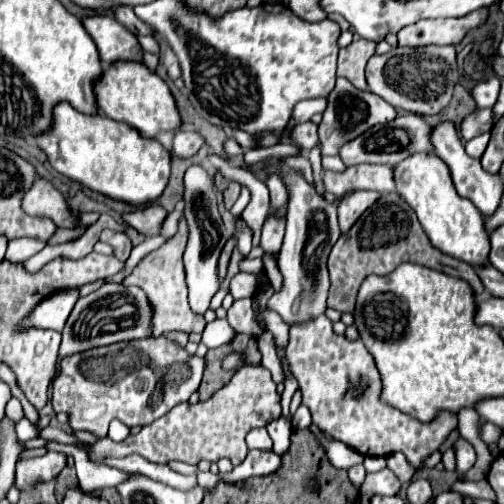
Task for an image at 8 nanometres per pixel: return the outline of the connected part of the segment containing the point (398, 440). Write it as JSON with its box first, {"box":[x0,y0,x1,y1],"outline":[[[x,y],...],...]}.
{"box":[286,314,458,468],"outline":[[[320,314],[308,322],[290,326],[290,340],[286,346],[290,370],[296,376],[302,392],[302,402],[312,414],[312,422],[320,424],[334,440],[348,444],[364,456],[386,456],[392,452],[404,452],[414,468],[422,460],[440,448],[446,436],[458,426],[454,414],[440,414],[436,422],[416,422],[408,414],[378,400],[380,378],[374,366],[374,358],[360,340],[346,340],[332,330],[332,322]]]}

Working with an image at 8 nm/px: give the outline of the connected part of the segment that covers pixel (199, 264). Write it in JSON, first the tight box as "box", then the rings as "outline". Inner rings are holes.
{"box":[184,166,228,314],"outline":[[[190,166],[184,174],[184,220],[188,222],[188,244],[184,250],[184,270],[186,284],[190,290],[190,308],[196,314],[204,314],[210,308],[210,300],[220,288],[218,284],[218,258],[228,240],[226,228],[218,212],[214,178],[202,166]]]}

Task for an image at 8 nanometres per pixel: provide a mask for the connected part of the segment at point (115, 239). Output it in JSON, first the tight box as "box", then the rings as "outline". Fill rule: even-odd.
{"box":[102,230,132,262],"outline":[[[104,230],[102,232],[102,242],[110,244],[114,248],[114,256],[120,258],[120,262],[126,262],[132,250],[132,242],[124,232],[114,232],[114,230]]]}

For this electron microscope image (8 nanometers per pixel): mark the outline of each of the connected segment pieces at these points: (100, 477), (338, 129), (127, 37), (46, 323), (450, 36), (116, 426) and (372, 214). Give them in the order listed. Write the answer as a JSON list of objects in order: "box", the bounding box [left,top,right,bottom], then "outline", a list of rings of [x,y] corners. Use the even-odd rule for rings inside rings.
[{"box":[44,441,128,492],"outline":[[[49,441],[44,447],[48,448],[48,450],[58,450],[58,452],[66,454],[66,456],[74,458],[80,488],[84,492],[94,492],[94,490],[100,490],[100,488],[106,488],[106,486],[118,486],[120,482],[124,482],[128,478],[128,474],[124,474],[124,472],[120,472],[116,468],[96,464],[94,460],[90,460],[86,450],[80,450],[76,446]]]},{"box":[318,78,398,156],"outline":[[[338,78],[336,88],[328,96],[328,108],[324,110],[324,118],[318,126],[322,152],[336,156],[338,148],[342,144],[360,136],[374,124],[390,122],[392,118],[396,118],[396,114],[398,114],[398,110],[394,106],[390,106],[388,102],[384,102],[380,96],[376,96],[368,90],[356,90],[356,86],[352,86],[352,82],[348,82],[348,78]]]},{"box":[80,14,142,66],"outline":[[[94,14],[80,18],[86,32],[98,46],[102,66],[116,60],[142,62],[142,48],[130,30],[124,30],[112,14]]]},{"box":[18,290,78,332],"outline":[[[78,290],[66,292],[66,294],[56,294],[36,306],[28,318],[24,318],[18,324],[18,330],[28,330],[28,328],[42,328],[42,330],[56,330],[62,332],[64,322],[68,320],[68,314],[72,312],[72,306],[78,300]]]},{"box":[398,10,488,46],"outline":[[[476,10],[464,18],[426,18],[398,32],[398,46],[426,46],[426,44],[456,44],[470,28],[488,20],[488,10]]]},{"box":[107,421,130,442],"outline":[[[112,421],[107,436],[114,442],[122,442],[130,435],[130,428],[119,421]]]},{"box":[328,192,484,312],"outline":[[[388,192],[378,198],[348,230],[348,234],[342,234],[338,242],[332,246],[328,256],[328,272],[330,272],[330,290],[328,290],[328,306],[338,312],[352,312],[356,304],[356,294],[362,284],[362,280],[370,274],[390,274],[400,262],[414,262],[422,266],[430,266],[432,270],[440,270],[446,274],[452,274],[454,278],[466,280],[474,296],[482,296],[484,286],[480,278],[476,276],[474,268],[466,262],[460,262],[456,258],[450,258],[448,254],[442,254],[440,250],[432,248],[428,236],[424,234],[416,212],[400,198],[398,192]]]}]

